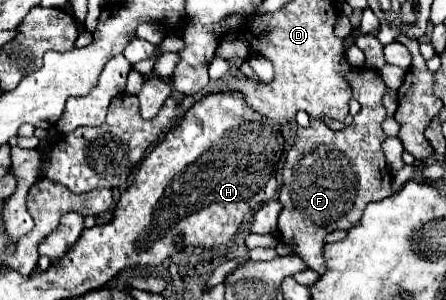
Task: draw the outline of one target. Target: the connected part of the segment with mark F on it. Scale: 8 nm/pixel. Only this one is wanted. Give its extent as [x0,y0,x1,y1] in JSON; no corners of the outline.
[281,69,393,275]

